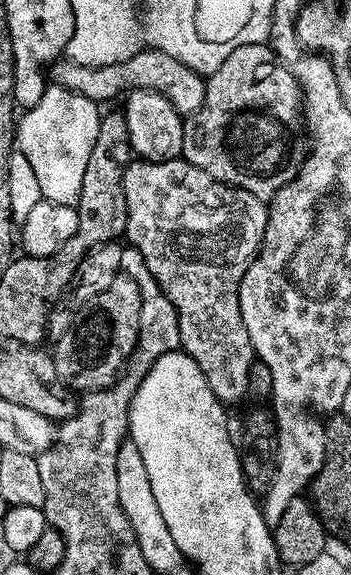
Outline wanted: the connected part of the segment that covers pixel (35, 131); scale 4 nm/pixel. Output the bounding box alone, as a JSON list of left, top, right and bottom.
[17,84,101,205]

